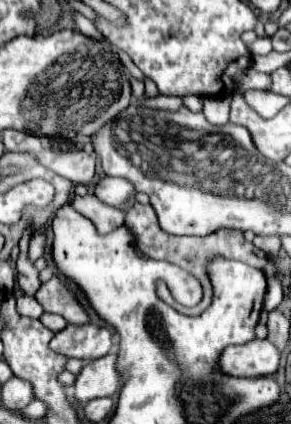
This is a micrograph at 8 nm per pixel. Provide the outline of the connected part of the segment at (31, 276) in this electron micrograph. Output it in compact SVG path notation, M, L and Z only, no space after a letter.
M28 223L23 237L19 241L20 254L19 259L17 259L17 281L19 281L21 289L23 289L27 295L33 295L33 293L41 287L39 271L37 271L35 263L27 257L29 241L33 233L31 223Z

